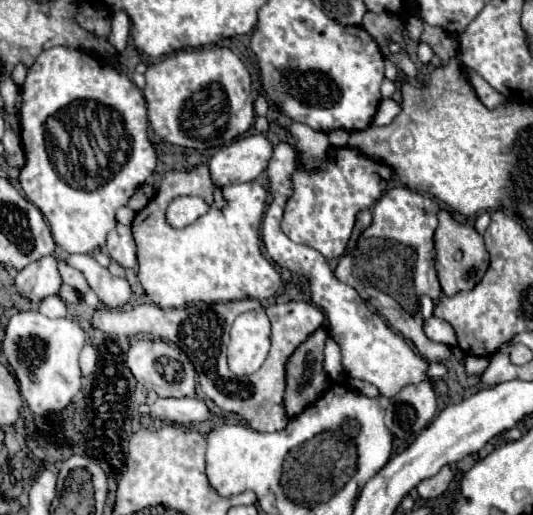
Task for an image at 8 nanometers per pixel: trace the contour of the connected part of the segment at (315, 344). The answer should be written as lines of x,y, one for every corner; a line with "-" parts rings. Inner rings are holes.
325,326
317,328
289,358
287,362
287,388
285,388
285,410
287,416
299,416
309,404
313,404
315,400
319,400
319,396
323,396
325,388
329,386
329,378
323,370
323,348
325,348
325,340
329,338
329,332

